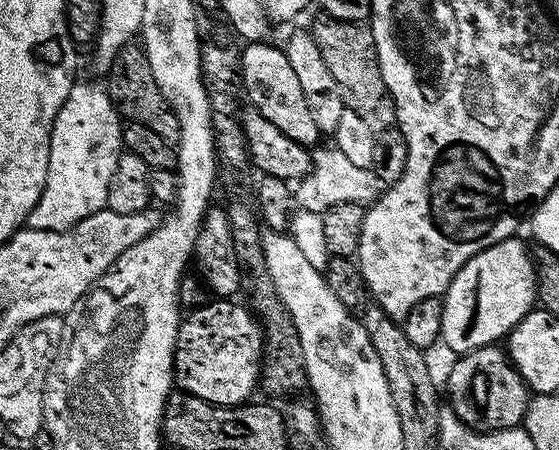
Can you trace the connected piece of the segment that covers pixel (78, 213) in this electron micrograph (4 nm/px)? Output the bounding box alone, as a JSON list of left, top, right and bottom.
[27,80,122,232]

